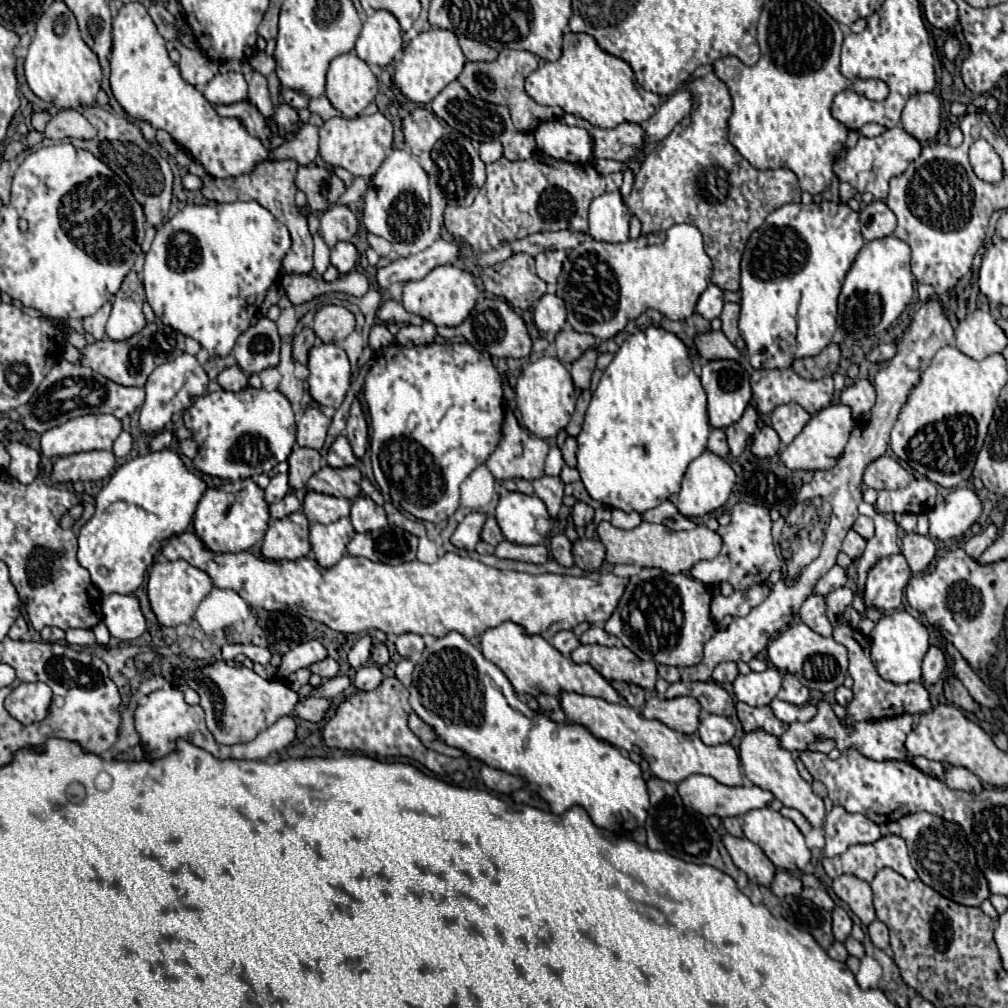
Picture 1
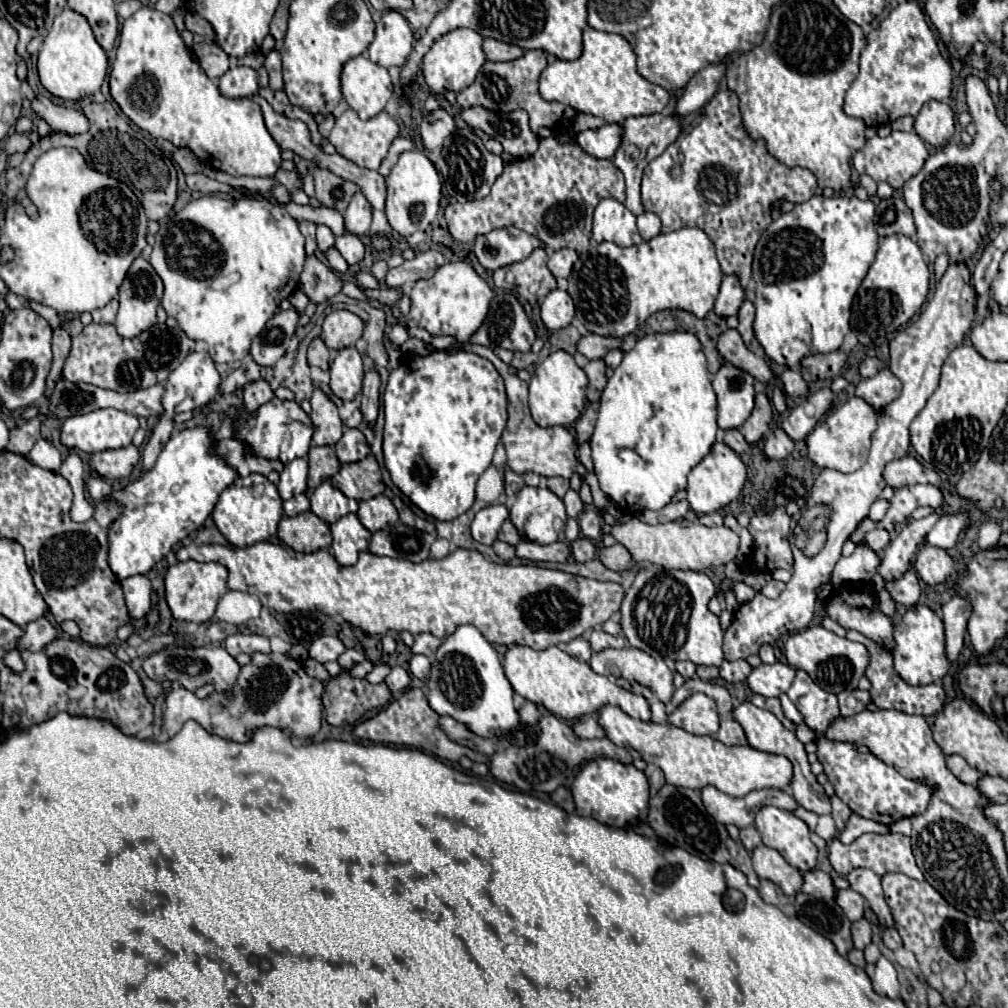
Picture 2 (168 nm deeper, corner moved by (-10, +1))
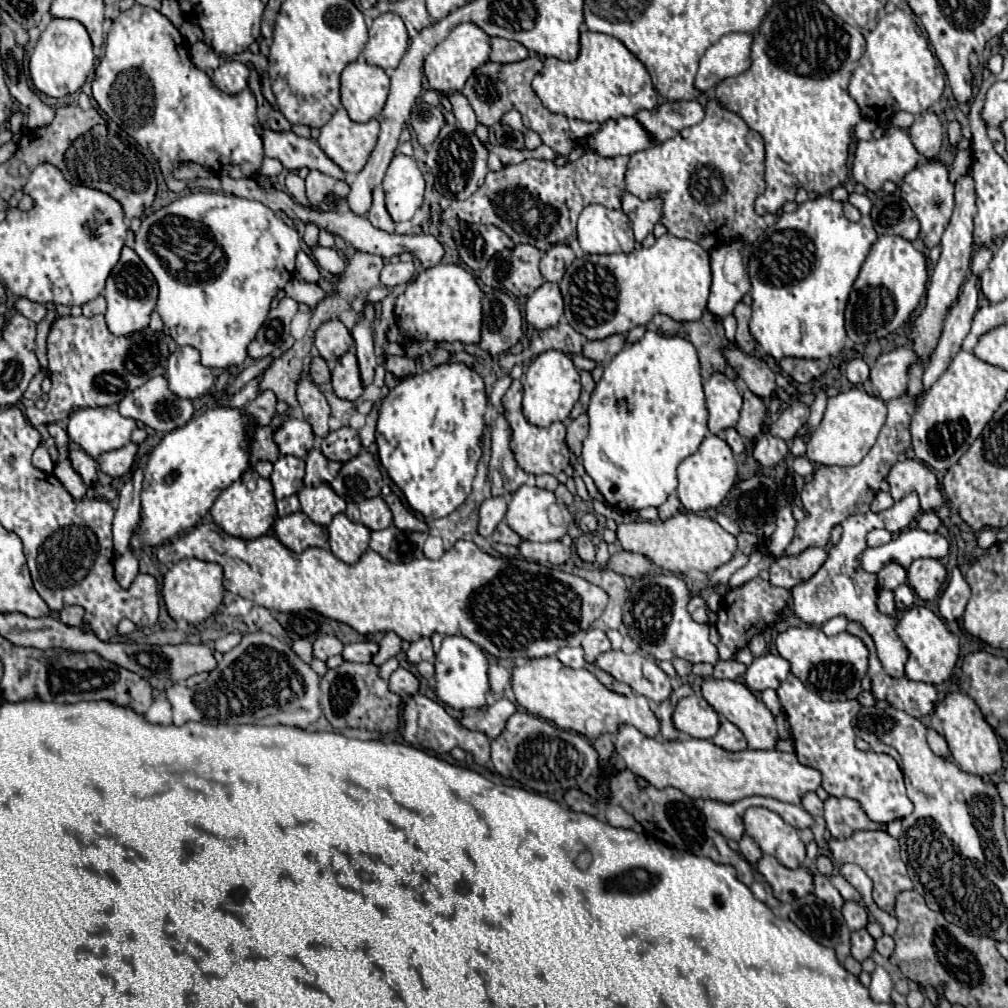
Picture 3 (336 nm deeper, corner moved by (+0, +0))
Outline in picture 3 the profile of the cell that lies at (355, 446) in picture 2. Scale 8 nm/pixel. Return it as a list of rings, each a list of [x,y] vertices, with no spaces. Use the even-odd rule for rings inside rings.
[[[343,426],[335,432],[329,432],[321,442],[321,452],[335,462],[347,462],[361,452],[361,440],[357,430]]]

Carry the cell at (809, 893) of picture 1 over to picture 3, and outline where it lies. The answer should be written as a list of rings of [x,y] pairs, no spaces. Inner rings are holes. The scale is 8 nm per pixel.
[[[845,902],[841,912],[851,930],[861,930],[867,926],[867,910],[861,902]]]

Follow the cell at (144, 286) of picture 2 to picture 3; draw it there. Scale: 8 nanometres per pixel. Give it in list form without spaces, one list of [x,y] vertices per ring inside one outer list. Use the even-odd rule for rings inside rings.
[[[127,246],[121,252],[121,260],[111,270],[111,276],[107,278],[105,298],[107,298],[105,320],[111,334],[127,336],[149,326],[149,316],[157,302],[157,282],[153,274],[147,270],[147,266],[141,262],[141,258]]]

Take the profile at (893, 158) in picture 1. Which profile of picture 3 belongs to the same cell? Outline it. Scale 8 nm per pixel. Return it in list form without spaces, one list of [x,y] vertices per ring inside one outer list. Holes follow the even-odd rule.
[[[891,126],[891,128],[887,128],[883,138],[879,138],[879,140],[867,140],[867,142],[859,140],[857,142],[851,174],[853,174],[855,182],[863,184],[869,192],[875,192],[875,190],[881,190],[883,182],[887,182],[887,180],[891,180],[899,186],[901,180],[905,178],[905,174],[911,172],[919,164],[919,160],[921,160],[921,156],[915,150],[909,134],[901,128]]]

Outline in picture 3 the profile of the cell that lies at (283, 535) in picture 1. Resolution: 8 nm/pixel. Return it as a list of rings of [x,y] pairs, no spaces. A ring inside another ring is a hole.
[[[293,512],[285,518],[277,518],[273,524],[275,536],[293,552],[303,552],[311,546],[319,548],[329,548],[327,544],[327,530],[323,526],[317,526],[303,514],[303,512]]]

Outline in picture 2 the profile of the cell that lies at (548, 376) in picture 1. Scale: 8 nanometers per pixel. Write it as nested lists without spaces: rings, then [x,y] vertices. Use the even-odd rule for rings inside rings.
[[[555,351],[535,367],[535,373],[529,383],[529,409],[539,427],[553,425],[569,427],[583,413],[585,403],[587,403],[587,375],[575,363],[573,355],[565,351]]]

